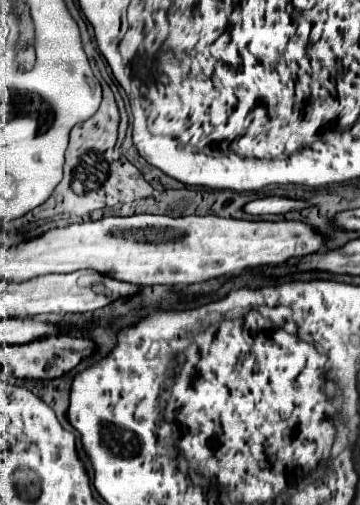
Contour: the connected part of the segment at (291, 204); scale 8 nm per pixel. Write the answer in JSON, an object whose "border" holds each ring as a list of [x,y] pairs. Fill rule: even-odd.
{"border":[[[271,196],[271,198],[259,198],[259,200],[249,202],[245,206],[245,212],[249,212],[249,214],[285,214],[289,210],[301,210],[305,206],[307,204],[299,202],[299,200]]]}

